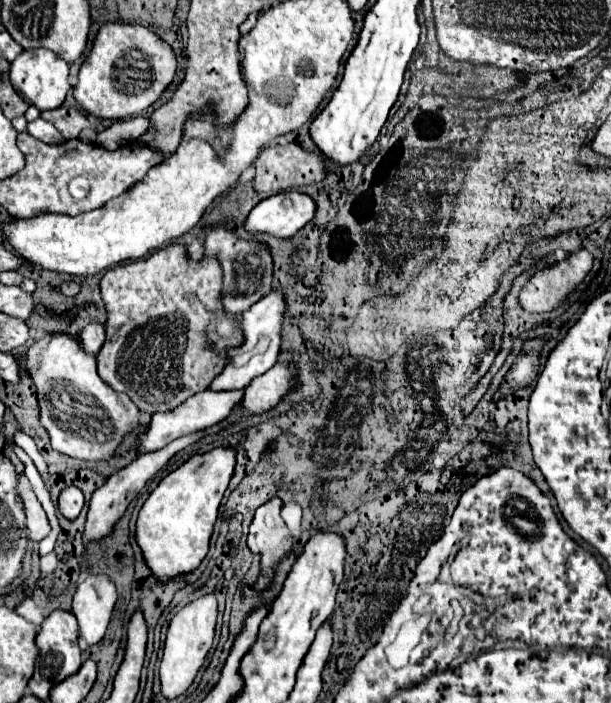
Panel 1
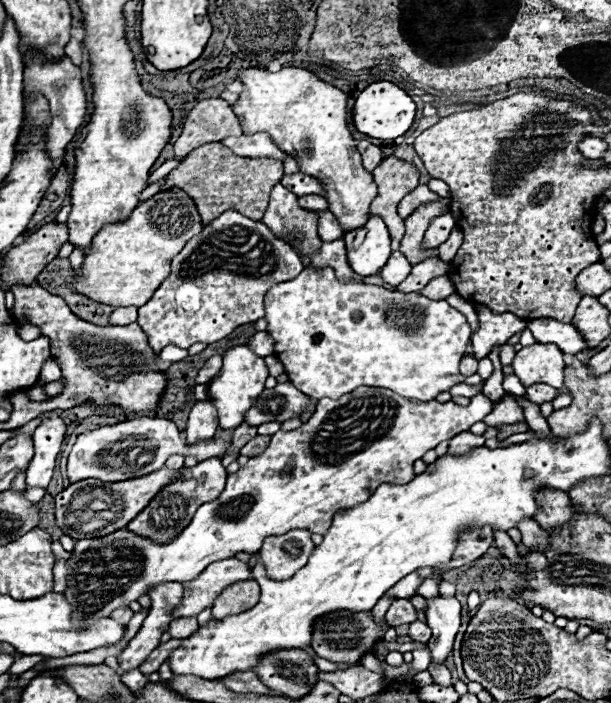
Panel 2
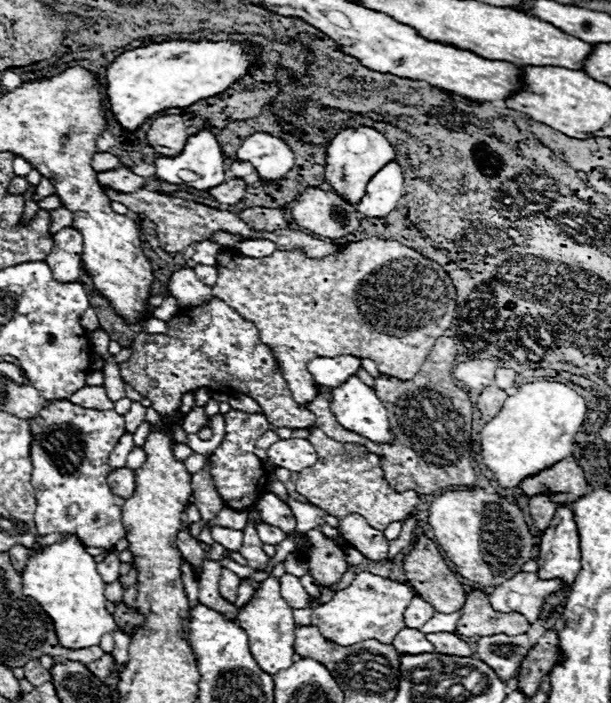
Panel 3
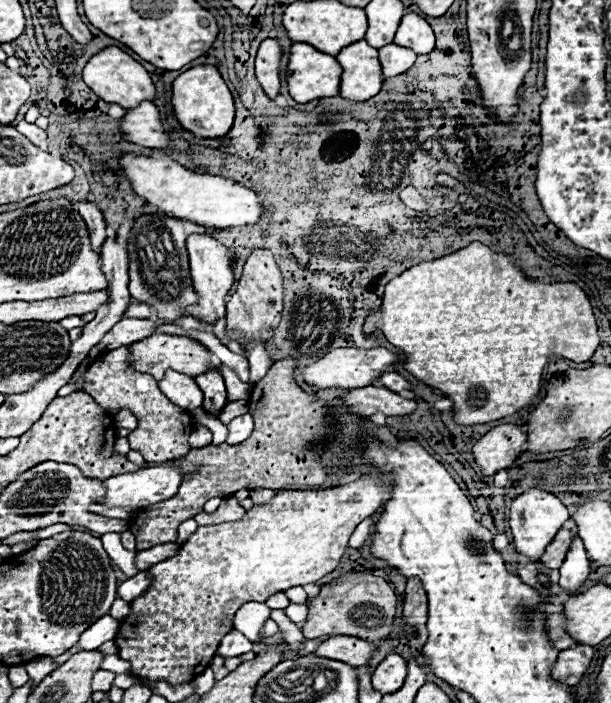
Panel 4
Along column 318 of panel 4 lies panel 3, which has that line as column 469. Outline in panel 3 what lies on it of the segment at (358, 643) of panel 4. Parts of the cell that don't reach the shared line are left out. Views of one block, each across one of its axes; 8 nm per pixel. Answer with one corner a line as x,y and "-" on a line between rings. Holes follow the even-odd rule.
452,632
426,634
426,640
430,640
434,644
434,650
436,652
446,652
450,656
472,656
472,648
468,646
468,642
460,640

